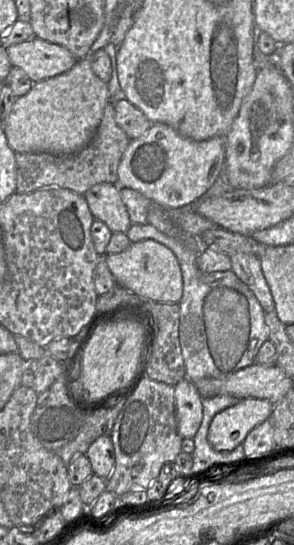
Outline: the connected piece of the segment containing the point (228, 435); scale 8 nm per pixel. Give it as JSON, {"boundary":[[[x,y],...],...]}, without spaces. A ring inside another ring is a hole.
{"boundary":[[[249,398],[217,413],[207,434],[211,447],[217,452],[233,451],[251,430],[270,417],[273,406],[268,400]]]}

